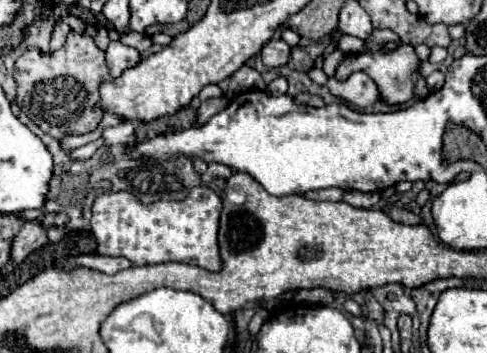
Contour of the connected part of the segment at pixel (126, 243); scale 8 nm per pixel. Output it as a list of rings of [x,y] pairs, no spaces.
[[[205,185],[193,189],[185,201],[155,201],[151,205],[139,203],[139,199],[127,191],[107,191],[95,197],[91,211],[97,255],[121,255],[133,261],[133,265],[197,261],[197,265],[207,271],[221,269],[217,247],[221,197]]]

